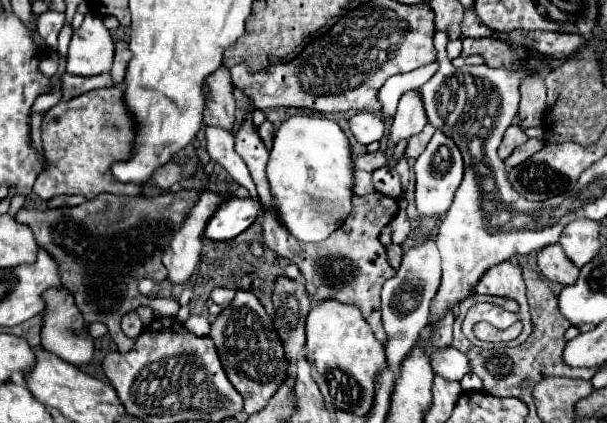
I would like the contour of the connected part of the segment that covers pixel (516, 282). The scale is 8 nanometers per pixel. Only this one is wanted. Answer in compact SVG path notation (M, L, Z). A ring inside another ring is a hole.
M511 262L497 264L497 268L491 268L485 272L481 284L477 286L477 294L491 294L491 296L505 296L519 304L519 318L529 314L527 298L525 298L525 282L521 276L521 270L515 268Z

